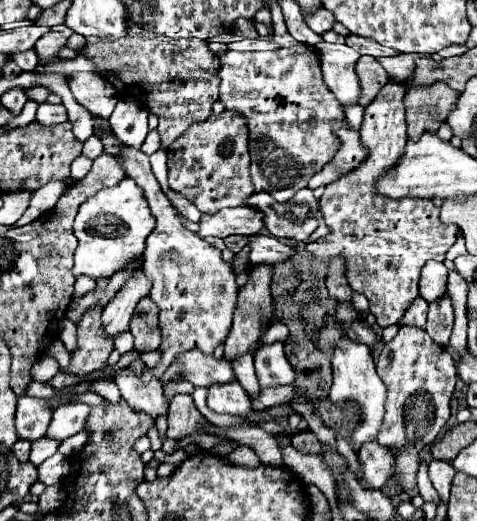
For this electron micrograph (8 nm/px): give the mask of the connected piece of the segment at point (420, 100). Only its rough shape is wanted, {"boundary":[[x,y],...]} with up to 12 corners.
{"boundary":[[445,84],[409,88],[407,136],[437,132],[459,94]]}

